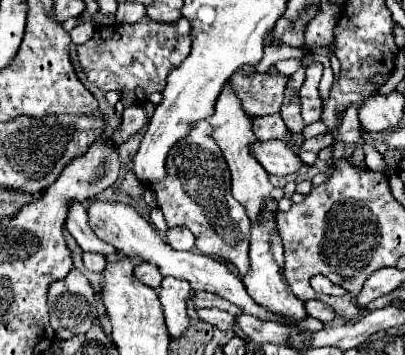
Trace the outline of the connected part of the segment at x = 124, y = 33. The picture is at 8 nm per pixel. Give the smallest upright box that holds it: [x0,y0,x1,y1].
[77,17,191,105]

